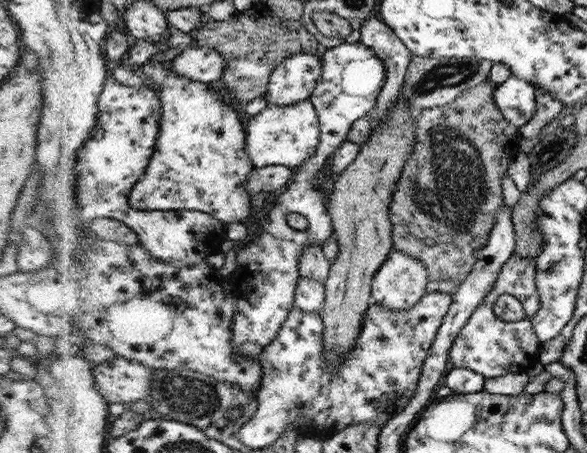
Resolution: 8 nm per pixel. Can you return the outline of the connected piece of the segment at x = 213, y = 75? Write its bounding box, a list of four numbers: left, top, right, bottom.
[171,45,227,83]

